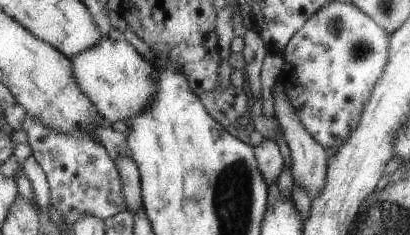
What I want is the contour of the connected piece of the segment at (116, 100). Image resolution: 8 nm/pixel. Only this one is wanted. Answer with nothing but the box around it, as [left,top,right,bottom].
[71,35,158,122]

